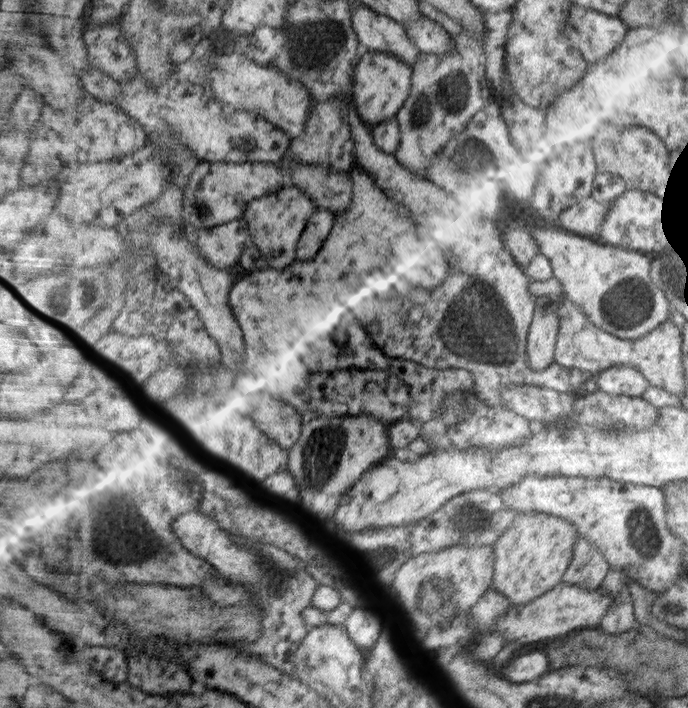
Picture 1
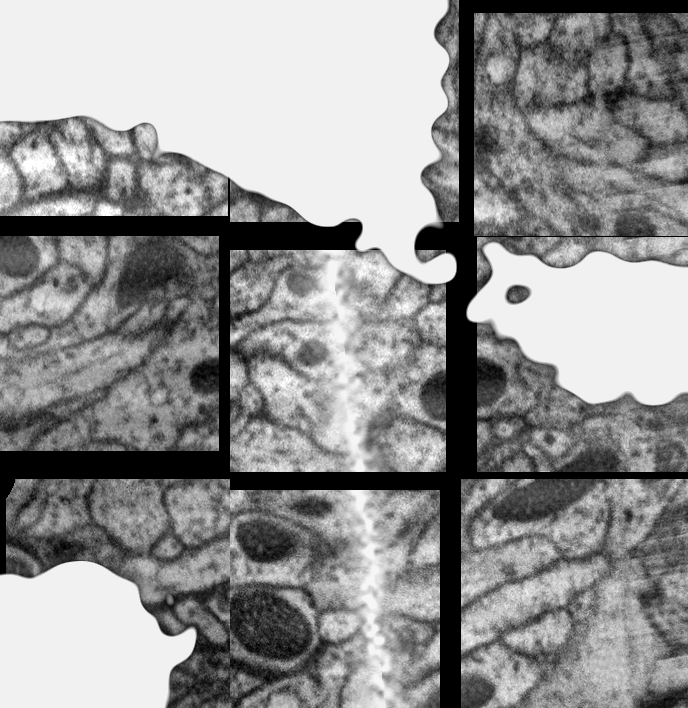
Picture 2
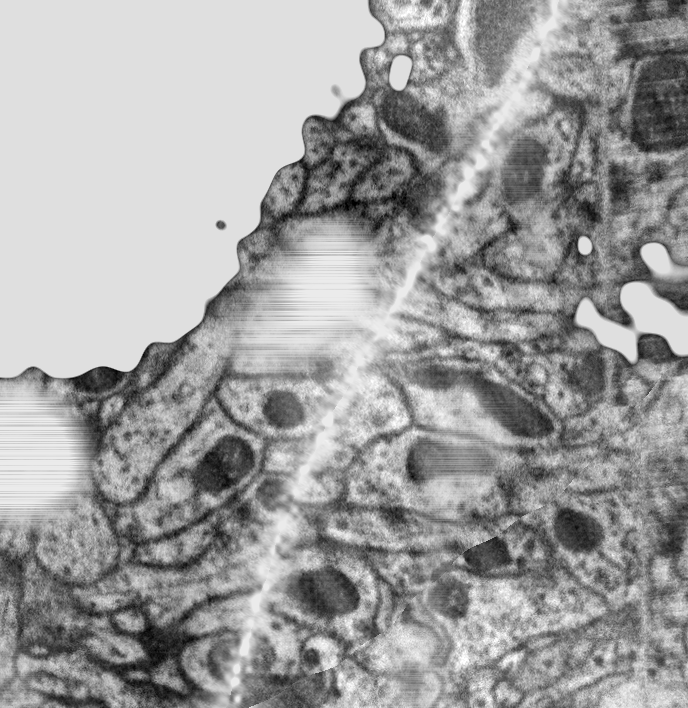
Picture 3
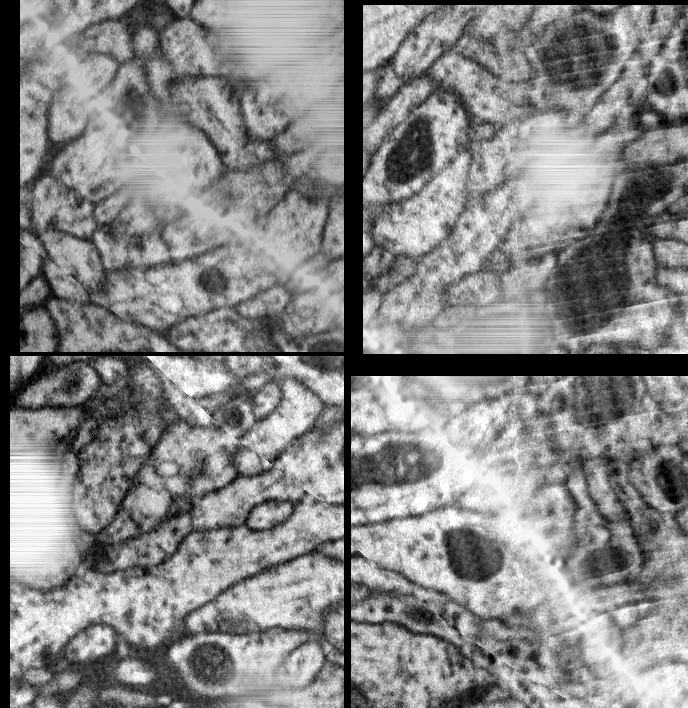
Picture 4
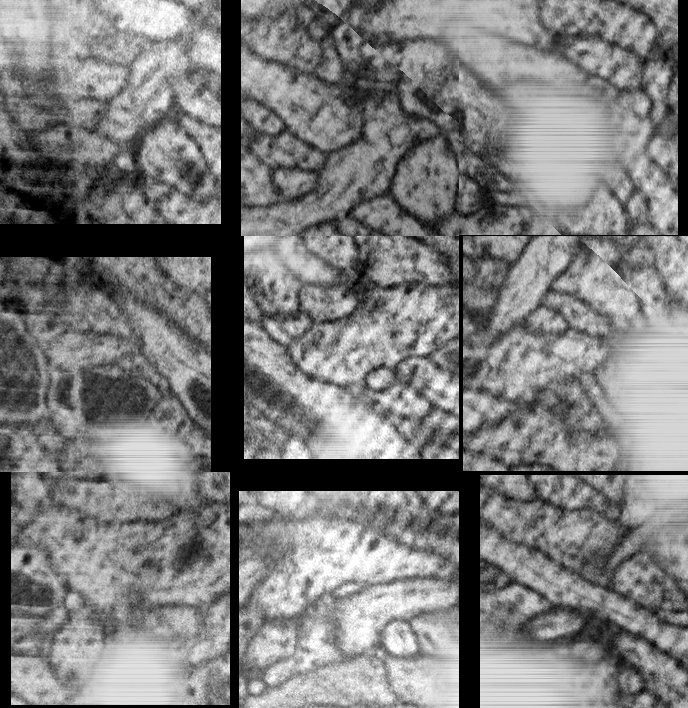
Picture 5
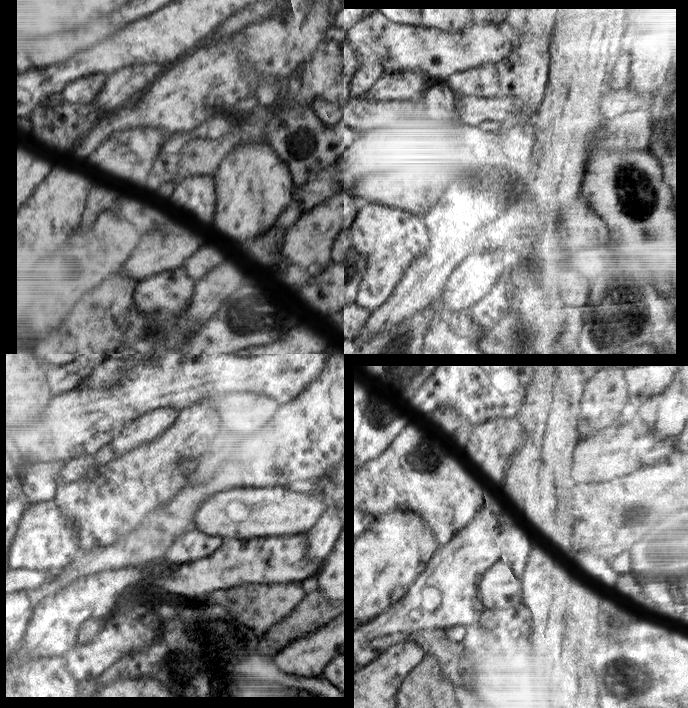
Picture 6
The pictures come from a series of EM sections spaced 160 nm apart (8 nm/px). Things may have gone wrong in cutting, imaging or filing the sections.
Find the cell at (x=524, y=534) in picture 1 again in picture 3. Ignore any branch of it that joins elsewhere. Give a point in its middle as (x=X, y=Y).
(x=72, y=540)

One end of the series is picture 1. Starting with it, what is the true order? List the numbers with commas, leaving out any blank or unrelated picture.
1, 2, 3, 4, 5, 6

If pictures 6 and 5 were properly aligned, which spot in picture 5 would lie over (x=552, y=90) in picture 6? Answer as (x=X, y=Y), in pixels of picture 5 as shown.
(x=80, y=129)

